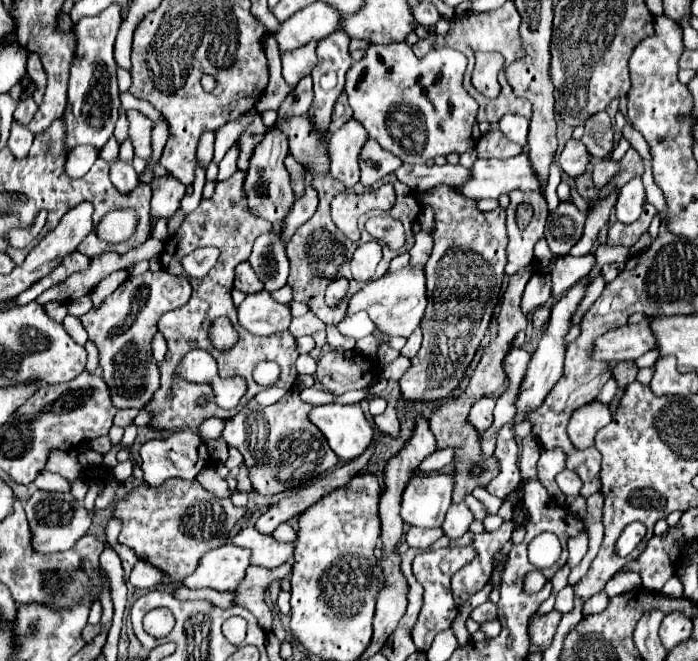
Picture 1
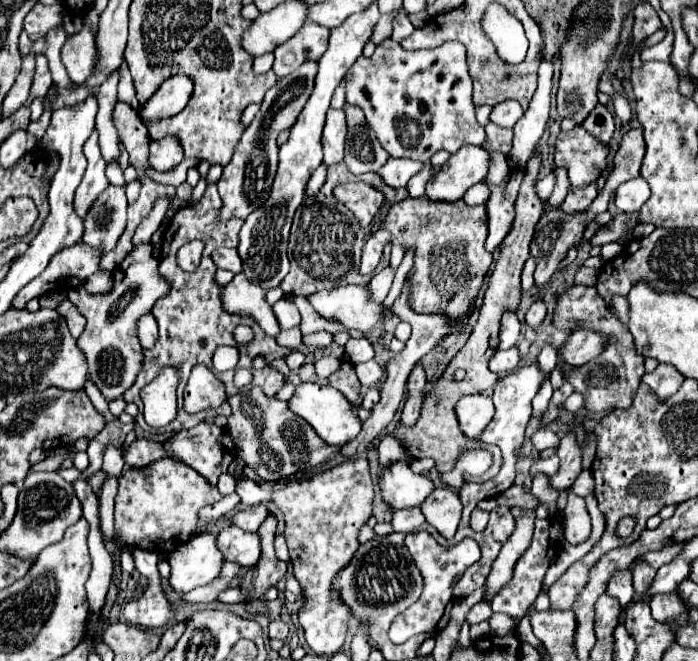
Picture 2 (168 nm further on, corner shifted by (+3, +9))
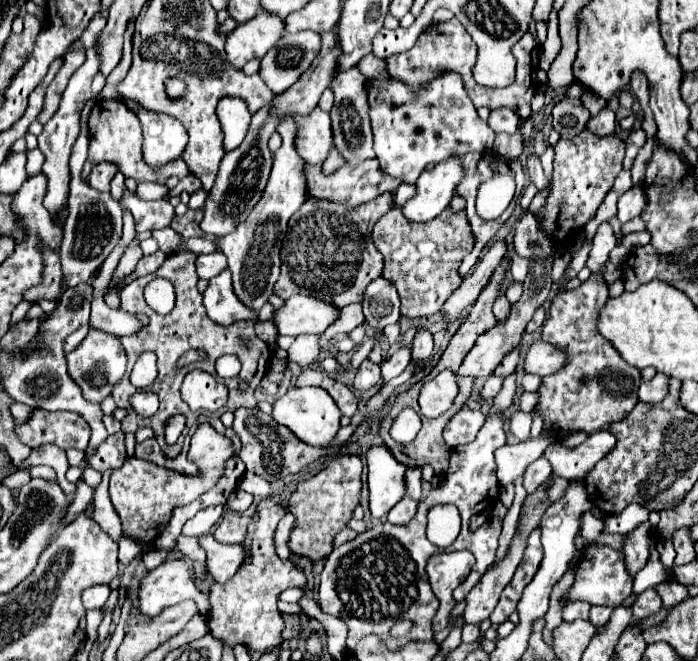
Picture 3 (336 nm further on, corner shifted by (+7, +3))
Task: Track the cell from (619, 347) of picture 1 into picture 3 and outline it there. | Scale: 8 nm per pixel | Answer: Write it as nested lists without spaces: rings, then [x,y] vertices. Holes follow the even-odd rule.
[[[536,341],[524,359],[524,369],[526,373],[536,373],[536,375],[552,375],[560,371],[568,363],[568,355],[560,351],[558,347],[552,347],[546,341]]]

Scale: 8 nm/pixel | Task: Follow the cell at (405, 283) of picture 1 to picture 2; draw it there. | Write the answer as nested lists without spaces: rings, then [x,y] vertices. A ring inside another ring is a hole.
[[[340,285],[328,291],[316,291],[306,299],[326,321],[338,321],[348,329],[366,333],[378,323],[382,311],[386,309],[382,303],[370,301],[368,295],[368,287]]]

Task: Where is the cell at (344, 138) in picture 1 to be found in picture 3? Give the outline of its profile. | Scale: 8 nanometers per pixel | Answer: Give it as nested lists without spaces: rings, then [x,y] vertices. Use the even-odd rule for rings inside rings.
[[[316,107],[310,115],[294,117],[296,123],[300,123],[300,135],[296,139],[296,151],[300,151],[300,157],[310,165],[322,165],[334,147],[332,139],[332,125],[330,115]]]

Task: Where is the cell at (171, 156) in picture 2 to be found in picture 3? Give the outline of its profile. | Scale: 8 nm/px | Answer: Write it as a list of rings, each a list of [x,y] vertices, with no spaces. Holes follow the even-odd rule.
[[[136,111],[142,123],[142,131],[144,131],[144,161],[150,167],[162,167],[174,159],[178,159],[184,153],[184,147],[188,143],[188,133],[184,131],[184,127],[180,127],[180,123],[176,119],[168,119],[168,115],[156,115],[156,113],[148,113],[148,111]]]

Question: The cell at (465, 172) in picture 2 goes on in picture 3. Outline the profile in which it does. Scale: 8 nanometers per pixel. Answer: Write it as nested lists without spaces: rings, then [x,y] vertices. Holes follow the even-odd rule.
[[[460,157],[438,163],[432,171],[424,171],[416,181],[416,197],[404,207],[404,215],[410,221],[428,221],[440,215],[456,195],[456,185],[464,179],[464,167]]]

